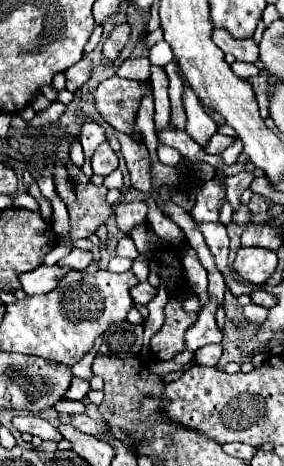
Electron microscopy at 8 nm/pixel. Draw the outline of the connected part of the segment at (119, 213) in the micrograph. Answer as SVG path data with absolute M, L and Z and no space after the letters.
M132 201L132 203L118 205L114 209L114 219L118 229L124 235L130 235L134 227L146 223L146 213L148 213L148 205L144 201Z

